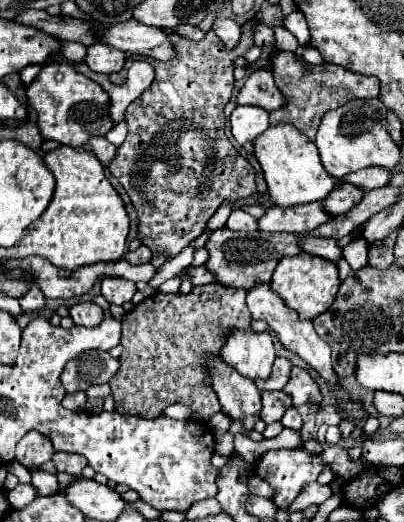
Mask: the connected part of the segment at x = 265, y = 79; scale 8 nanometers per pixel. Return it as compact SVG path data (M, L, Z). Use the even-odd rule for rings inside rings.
M262 67L246 79L244 87L240 89L236 97L236 103L238 105L258 105L258 107L264 107L266 111L274 111L276 107L284 105L284 97L274 85L270 71Z

